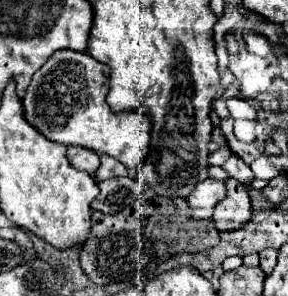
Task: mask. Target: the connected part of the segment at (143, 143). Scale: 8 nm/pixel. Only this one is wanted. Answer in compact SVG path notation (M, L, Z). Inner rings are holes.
M60 49L34 73L22 99L24 115L52 141L82 145L96 153L116 157L128 169L138 169L150 151L152 117L138 109L114 113L106 103L108 78L108 65L96 61L90 53Z

